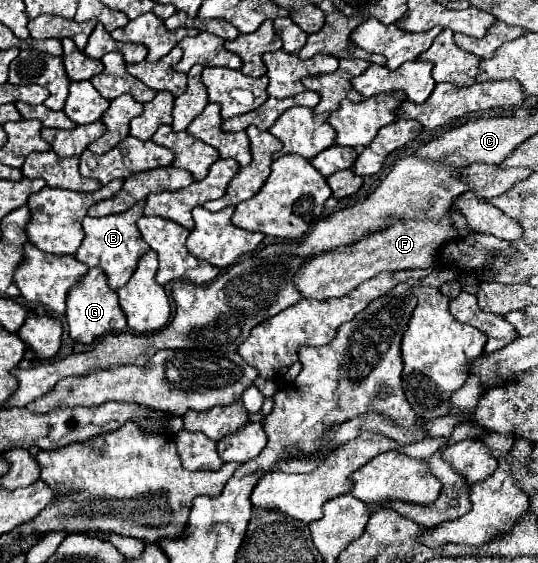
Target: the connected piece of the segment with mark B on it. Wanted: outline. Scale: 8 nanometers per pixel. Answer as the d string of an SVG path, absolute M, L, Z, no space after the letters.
M142 200L142 202L134 204L134 208L122 212L122 214L114 214L114 216L104 216L104 218L86 216L84 222L82 222L86 238L84 238L82 246L76 252L76 258L80 262L84 262L88 268L92 268L92 266L102 268L104 274L106 274L108 286L112 290L122 288L130 280L132 272L136 270L136 264L138 264L140 256L150 250L150 246L142 240L142 234L140 234L138 226L136 226L136 220L142 216L144 204L146 202Z

